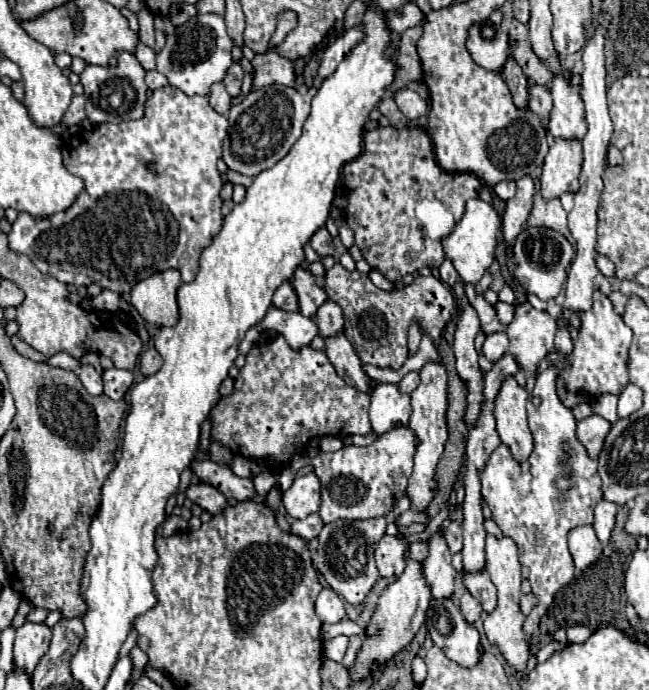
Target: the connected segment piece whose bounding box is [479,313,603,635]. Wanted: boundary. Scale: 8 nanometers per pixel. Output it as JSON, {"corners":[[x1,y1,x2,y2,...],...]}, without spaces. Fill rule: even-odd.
{"corners":[[563,313,557,317,557,333,553,351,563,357,553,361,537,377,537,385,527,399,529,429,535,439,535,449,525,463,517,463,505,445,499,445,485,467,479,471,481,495,493,511,495,523,503,533,513,537,519,545,521,565,527,565,531,575,529,583,537,605,531,609,523,623,525,635,533,635,541,617,551,607,555,595,575,577,573,557,567,549,567,533,579,525,593,523,593,509,603,499,601,477,597,475,597,461,587,455,587,449,575,435,577,421,569,407,557,395,557,377,567,367,573,339,569,333,569,319]]}

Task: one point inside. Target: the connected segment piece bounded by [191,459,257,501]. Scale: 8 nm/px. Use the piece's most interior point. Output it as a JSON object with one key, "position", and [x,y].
{"position":[221,476]}

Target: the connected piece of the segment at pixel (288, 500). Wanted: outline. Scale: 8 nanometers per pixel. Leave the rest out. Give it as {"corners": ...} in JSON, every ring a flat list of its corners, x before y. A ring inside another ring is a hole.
{"corners":[[315,473,301,475,283,493,283,505,289,517,303,519,321,507,321,483]]}

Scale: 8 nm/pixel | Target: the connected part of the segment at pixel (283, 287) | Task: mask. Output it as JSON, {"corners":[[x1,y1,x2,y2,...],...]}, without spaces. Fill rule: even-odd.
{"corners":[[283,281,277,287,277,291,273,295,273,305,279,307,279,309,283,309,283,311,297,311,299,309,299,305,297,305,297,293,295,293,291,281]]}

